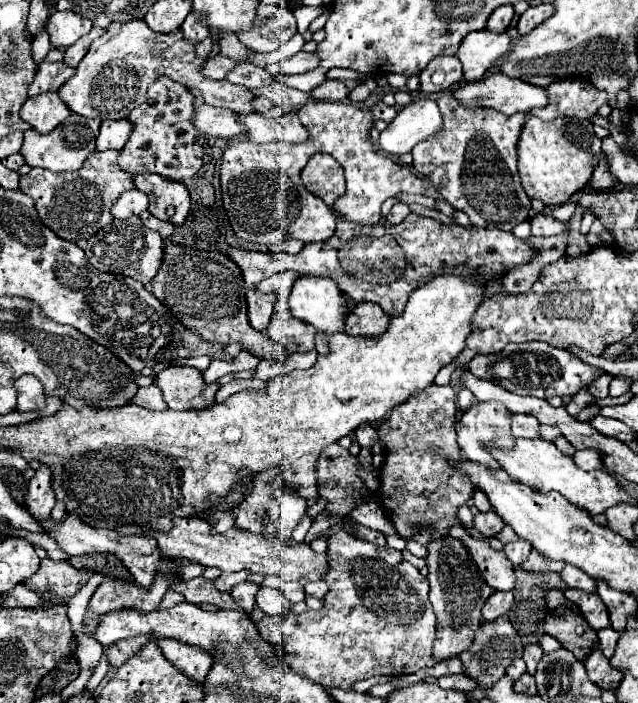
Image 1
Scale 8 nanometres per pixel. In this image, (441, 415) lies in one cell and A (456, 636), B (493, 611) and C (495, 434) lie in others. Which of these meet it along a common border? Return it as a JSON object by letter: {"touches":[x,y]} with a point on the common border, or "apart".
{"A":{"touches":[468,551]},"B":{"touches":[502,590]},"C":{"touches":[456,436]}}

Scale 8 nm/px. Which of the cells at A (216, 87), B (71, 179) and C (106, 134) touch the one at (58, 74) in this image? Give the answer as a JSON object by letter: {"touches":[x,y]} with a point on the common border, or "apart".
{"A":{"touches":[67,79]},"B":"apart","C":"apart"}

